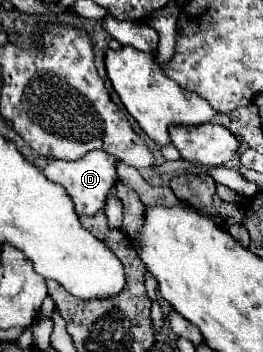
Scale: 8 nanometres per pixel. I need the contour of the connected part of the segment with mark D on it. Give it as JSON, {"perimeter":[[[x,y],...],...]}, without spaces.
{"perimeter":[[[91,151],[79,161],[49,161],[49,165],[43,169],[45,177],[53,183],[61,183],[67,193],[71,195],[75,203],[77,215],[95,215],[97,211],[103,211],[105,199],[113,185],[117,183],[117,171],[115,171],[117,159],[103,153],[103,151]]]}

